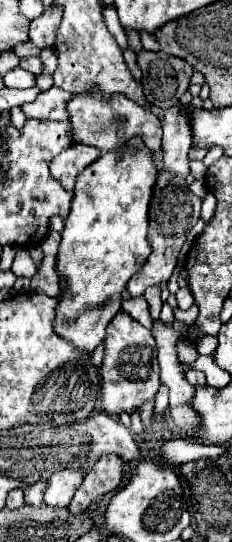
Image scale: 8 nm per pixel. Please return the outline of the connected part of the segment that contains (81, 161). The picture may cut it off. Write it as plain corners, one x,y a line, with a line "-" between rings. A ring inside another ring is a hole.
87,145
67,147
61,155
57,155
51,161
51,165
49,165
51,177
57,179
67,191
73,191
73,185
75,185
79,171
83,171
99,155
101,155
101,151
97,151
95,147
87,147

